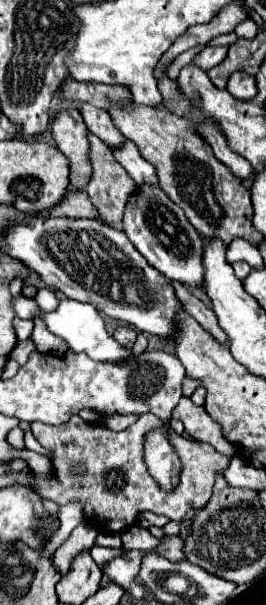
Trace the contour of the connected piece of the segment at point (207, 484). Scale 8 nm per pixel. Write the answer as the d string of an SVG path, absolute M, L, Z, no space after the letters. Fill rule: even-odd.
M143 413L131 427L121 433L115 433L103 425L87 423L79 415L71 417L71 421L59 427L33 421L31 431L35 439L47 449L47 457L53 467L51 477L33 473L31 489L37 495L55 501L57 505L79 503L83 507L85 521L95 529L109 533L123 533L125 529L135 525L139 521L139 515L145 511L151 511L155 515L167 515L169 519L177 521L189 509L203 507L211 499L211 489L217 475L229 467L227 455L215 451L211 445L179 437L169 423L161 421L153 413ZM155 429L163 429L167 433L169 443L181 459L179 485L173 491L163 491L159 483L149 475L145 463L145 437ZM71 461L83 461L87 465L89 475L83 477L83 481L71 477Z

